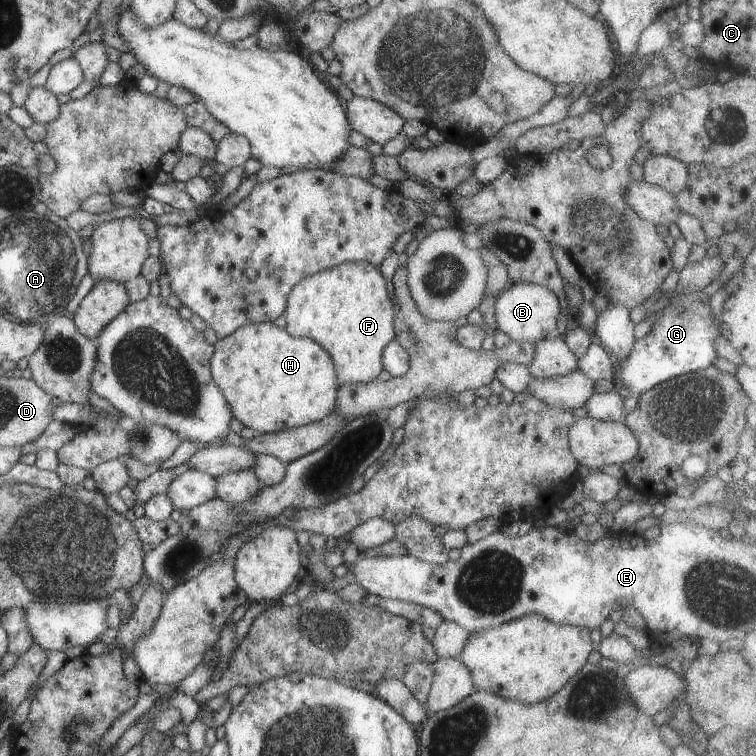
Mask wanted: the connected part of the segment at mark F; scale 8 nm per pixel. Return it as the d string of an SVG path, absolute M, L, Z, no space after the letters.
M345 261L333 268L319 270L311 276L305 276L287 294L284 312L287 323L284 330L287 334L307 336L310 340L315 340L323 348L323 351L327 352L333 363L337 386L347 383L367 383L377 379L383 370L381 352L389 342L394 340L396 308L393 300L387 295L385 279L380 274L379 268L363 261Z

